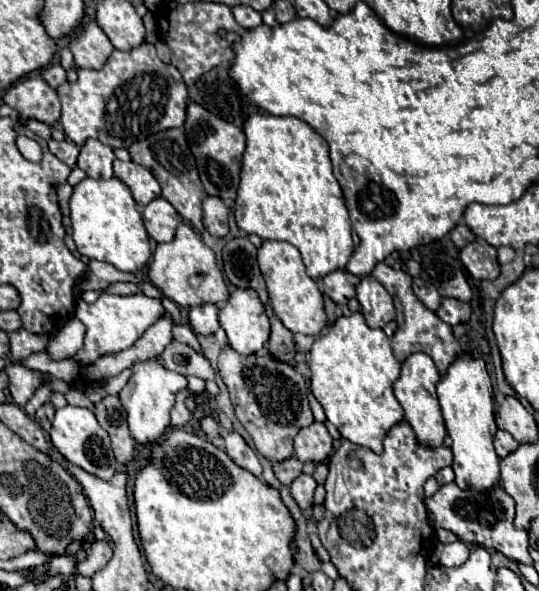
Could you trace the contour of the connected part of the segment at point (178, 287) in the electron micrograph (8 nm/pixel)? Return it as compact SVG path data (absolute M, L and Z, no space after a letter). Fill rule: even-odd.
M185 222L179 224L177 234L171 242L157 244L153 264L149 264L149 278L167 298L185 308L199 304L217 304L229 298L227 284L223 280L221 270L217 268L215 252L203 242L201 234Z

